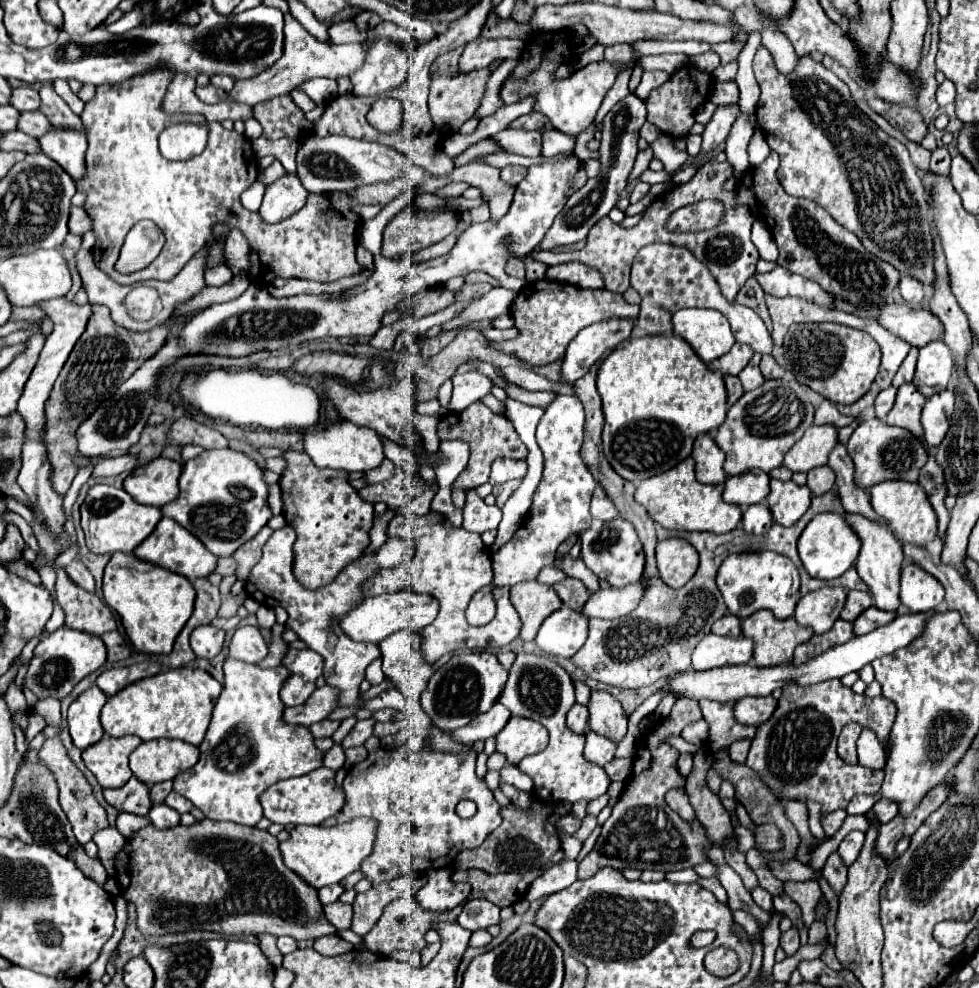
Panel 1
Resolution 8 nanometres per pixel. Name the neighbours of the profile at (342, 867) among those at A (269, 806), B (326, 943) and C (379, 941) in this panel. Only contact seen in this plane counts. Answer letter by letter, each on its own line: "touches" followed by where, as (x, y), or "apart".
A: touches (309, 824)
B: apart
C: apart

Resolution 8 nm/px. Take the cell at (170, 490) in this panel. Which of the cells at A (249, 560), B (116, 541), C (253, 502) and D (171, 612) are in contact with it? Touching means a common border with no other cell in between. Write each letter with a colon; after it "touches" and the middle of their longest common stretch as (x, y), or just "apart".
A: apart
B: touches (137, 501)
C: touches (178, 488)
D: apart

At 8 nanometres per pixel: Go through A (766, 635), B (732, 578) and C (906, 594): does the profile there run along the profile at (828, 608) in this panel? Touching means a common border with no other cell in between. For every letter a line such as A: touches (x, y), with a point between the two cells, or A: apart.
A: touches (803, 625)
B: touches (795, 605)
C: apart

